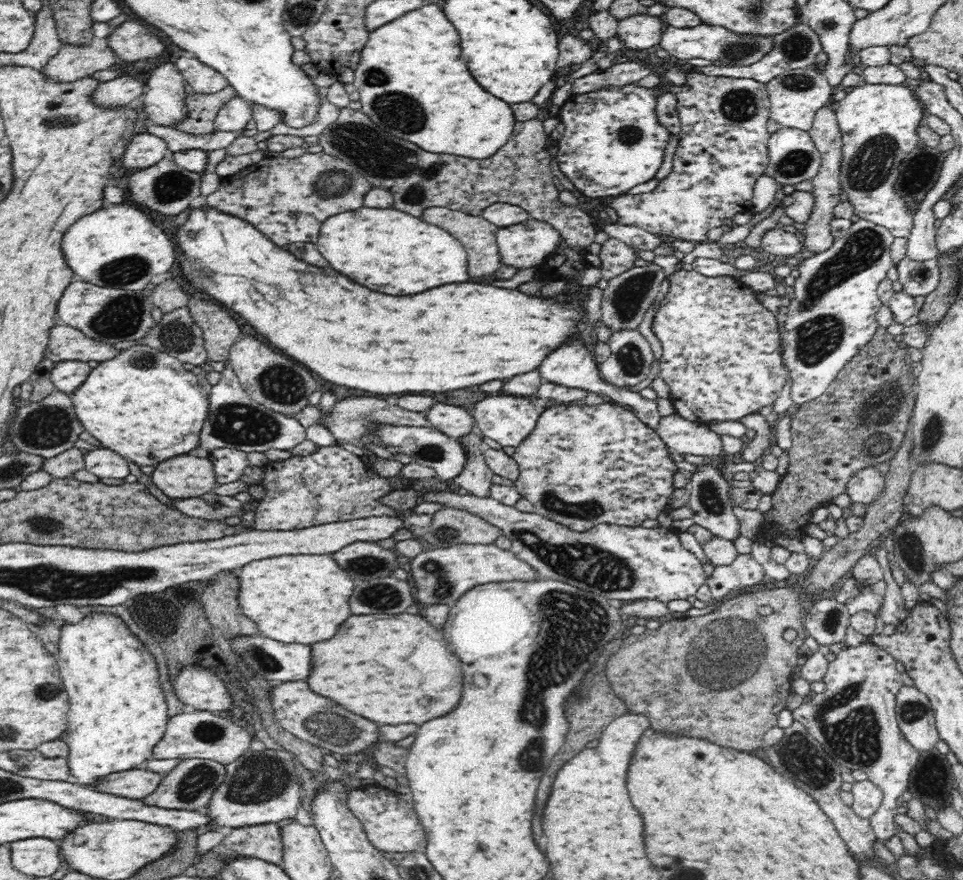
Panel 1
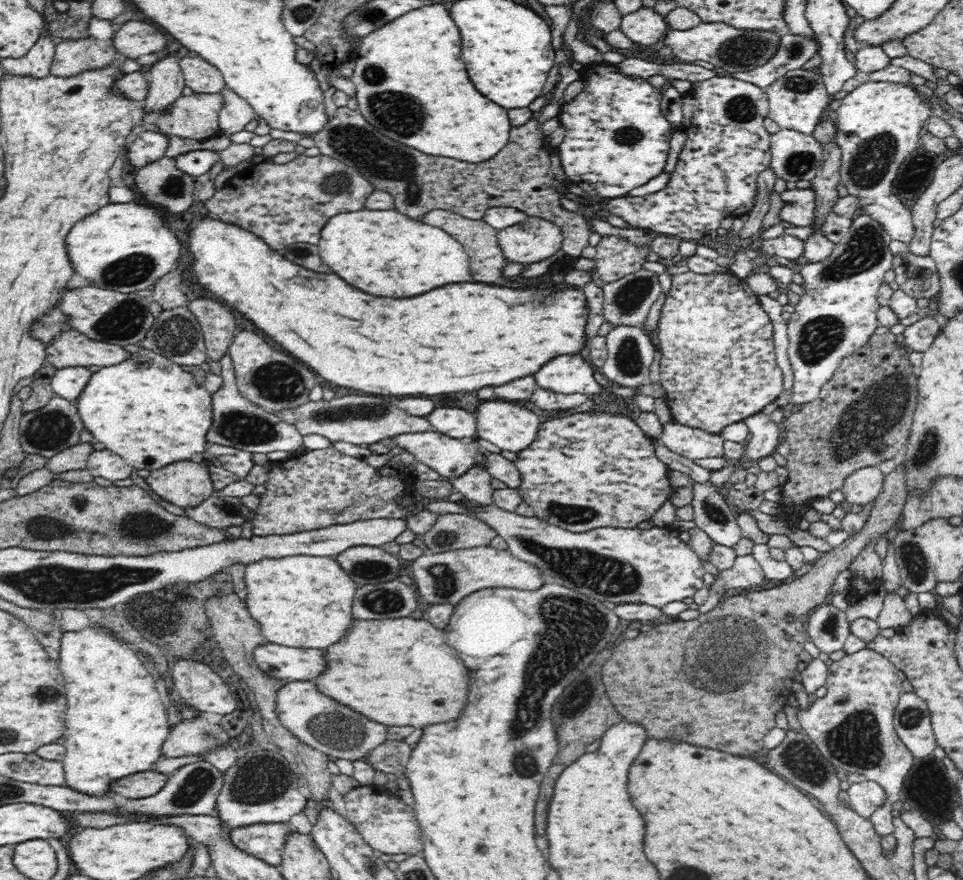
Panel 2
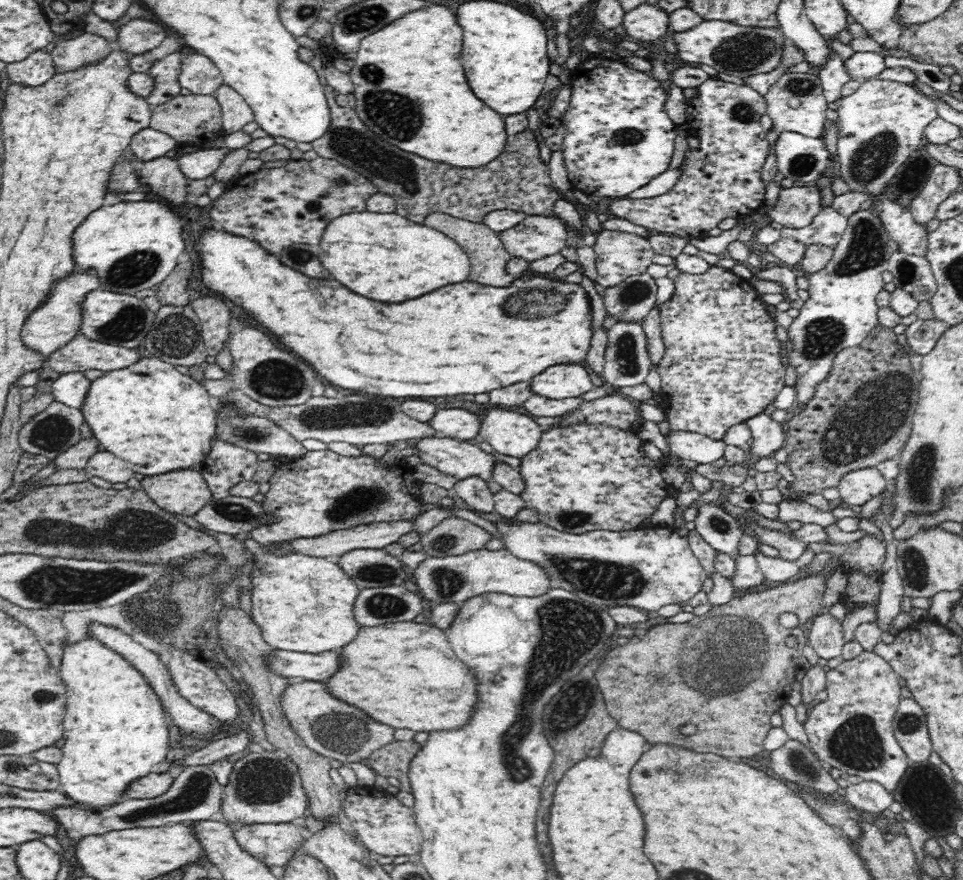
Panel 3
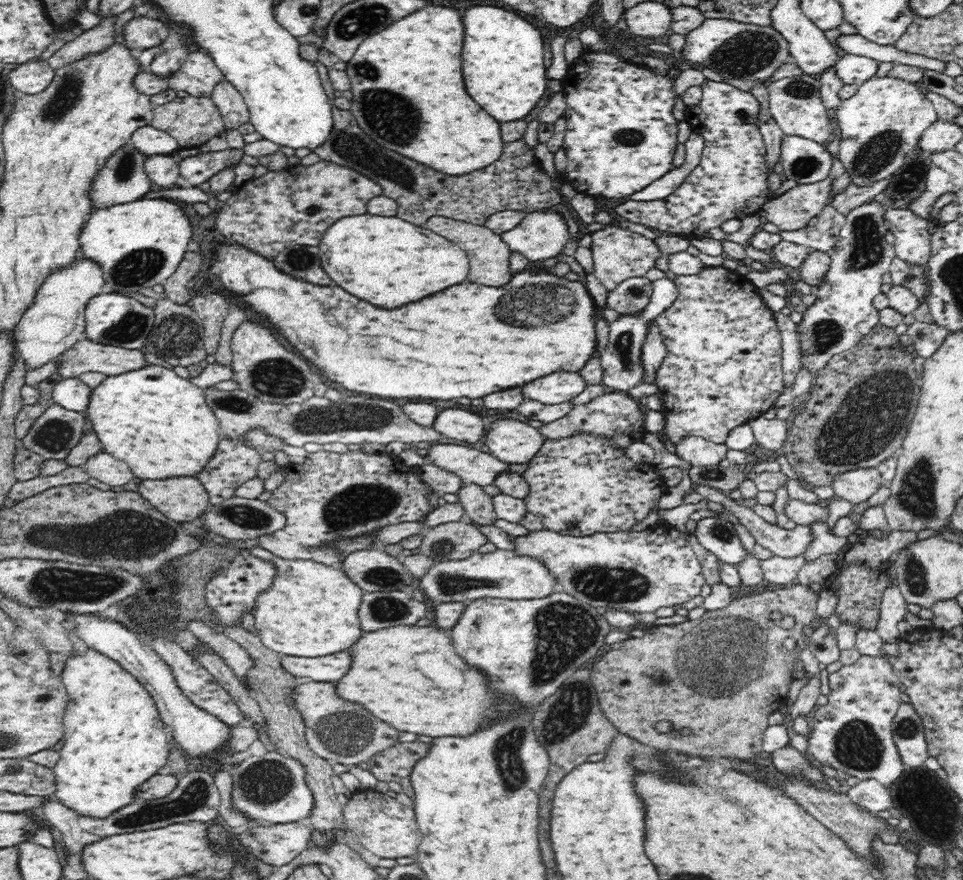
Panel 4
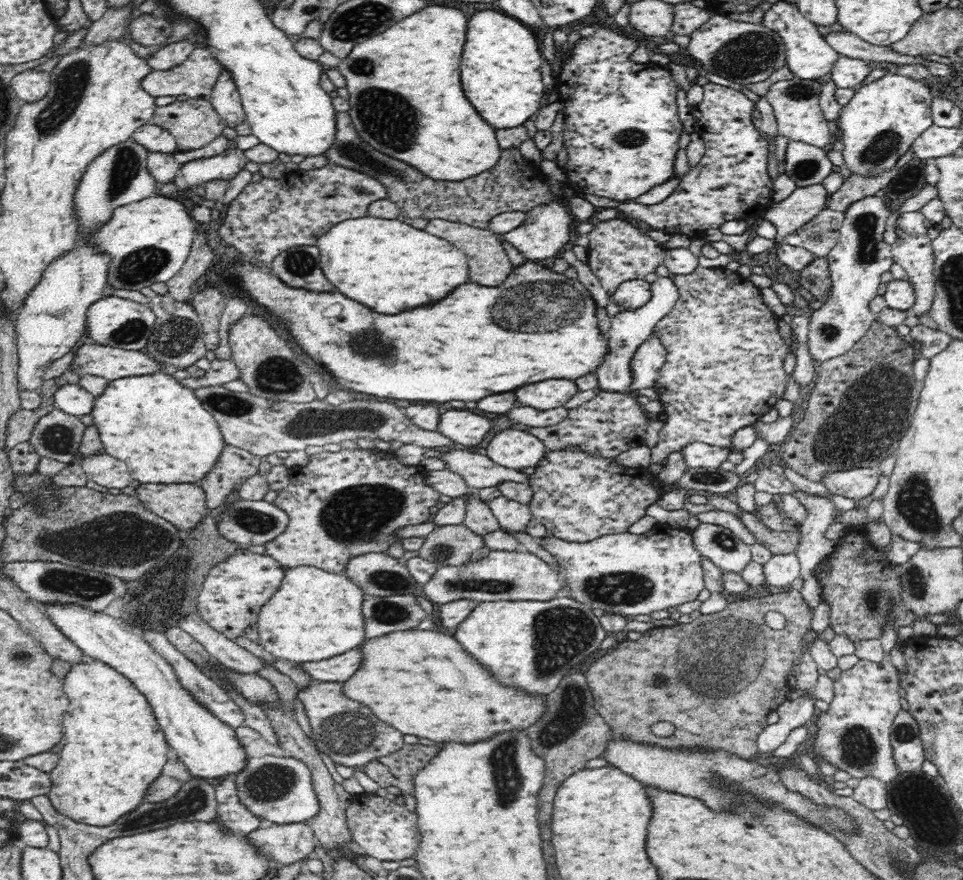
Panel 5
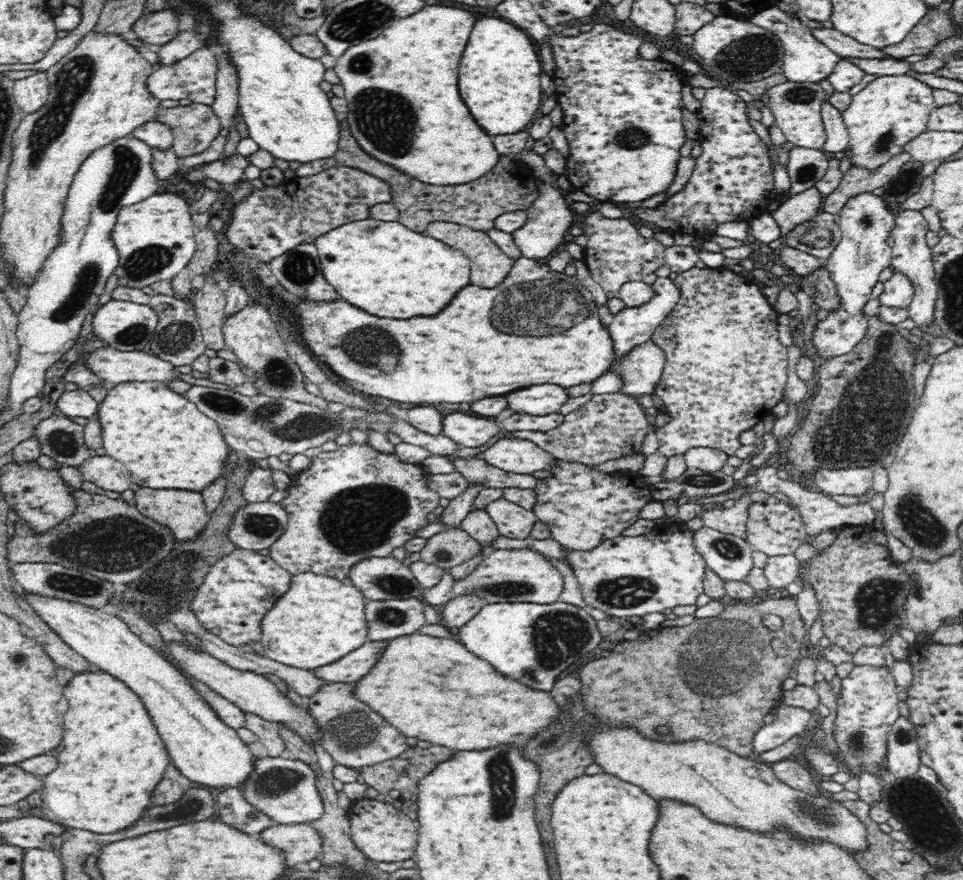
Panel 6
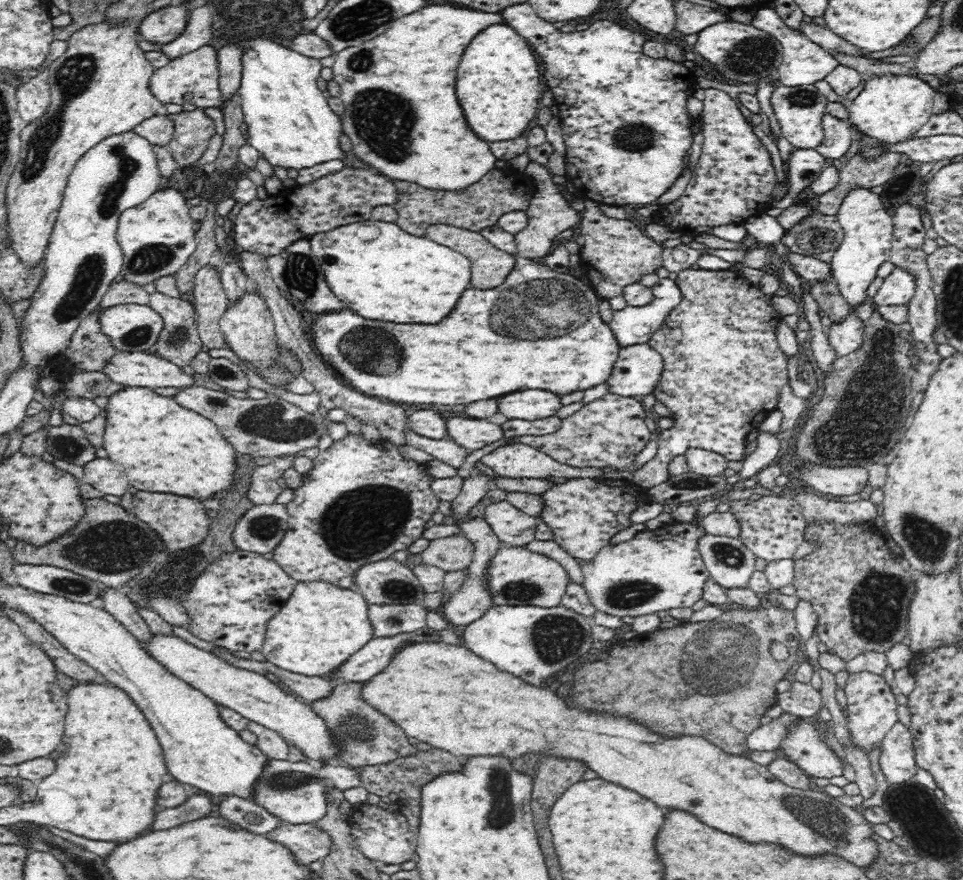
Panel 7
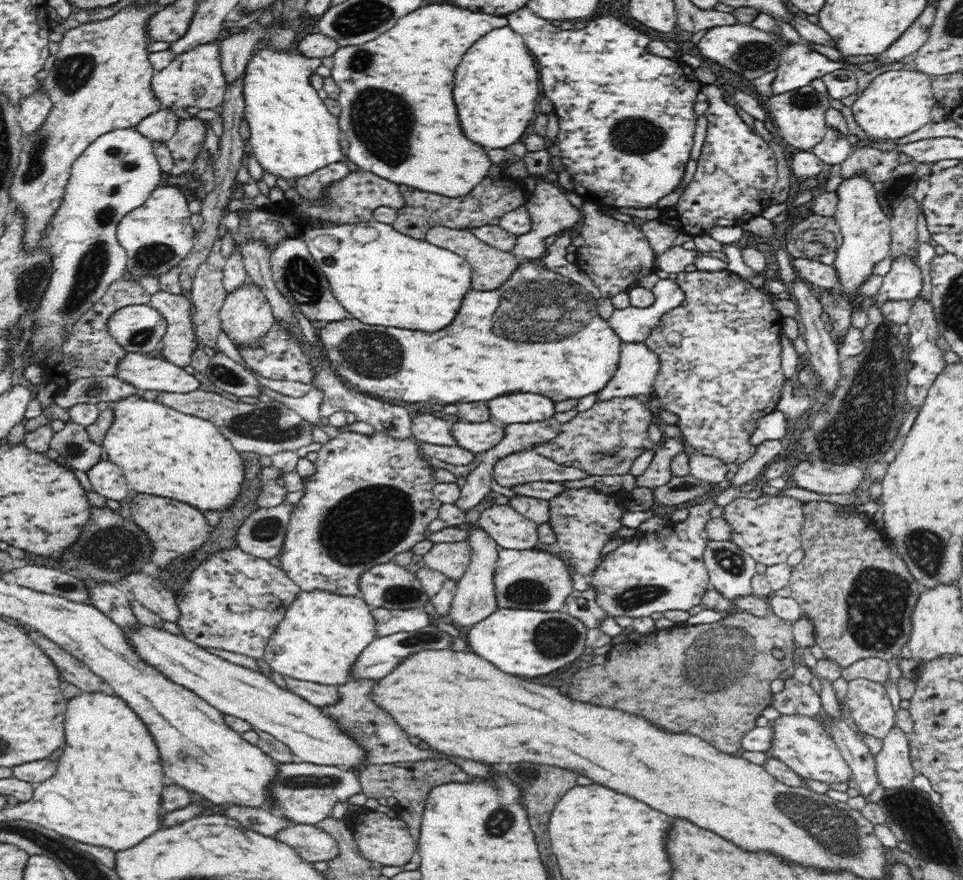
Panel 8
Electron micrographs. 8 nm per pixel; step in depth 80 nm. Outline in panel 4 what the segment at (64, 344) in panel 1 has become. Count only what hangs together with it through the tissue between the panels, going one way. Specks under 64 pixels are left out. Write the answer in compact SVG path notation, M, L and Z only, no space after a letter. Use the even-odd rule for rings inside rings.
M86 337L81 338L69 351L61 354L58 361L59 373L64 379L78 378L84 372L116 376L150 365L146 362L142 349L130 350L100 344Z

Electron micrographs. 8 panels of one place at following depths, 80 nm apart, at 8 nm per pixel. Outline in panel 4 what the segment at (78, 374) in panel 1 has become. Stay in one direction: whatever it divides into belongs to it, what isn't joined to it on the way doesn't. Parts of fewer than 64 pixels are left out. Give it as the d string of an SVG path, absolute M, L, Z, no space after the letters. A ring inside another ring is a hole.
M78 378L62 379L51 386L49 392L60 406L79 413L86 413L90 402L90 388Z

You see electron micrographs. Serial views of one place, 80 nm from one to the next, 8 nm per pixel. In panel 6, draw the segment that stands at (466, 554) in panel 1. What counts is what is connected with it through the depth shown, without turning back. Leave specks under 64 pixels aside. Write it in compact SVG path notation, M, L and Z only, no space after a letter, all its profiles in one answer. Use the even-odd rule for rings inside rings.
M496 549L480 562L478 568L455 583L445 570L440 582L432 588L422 590L422 595L425 604L430 606L444 605L454 596L474 593L490 604L552 604L559 601L564 585L563 574L543 555L526 549Z

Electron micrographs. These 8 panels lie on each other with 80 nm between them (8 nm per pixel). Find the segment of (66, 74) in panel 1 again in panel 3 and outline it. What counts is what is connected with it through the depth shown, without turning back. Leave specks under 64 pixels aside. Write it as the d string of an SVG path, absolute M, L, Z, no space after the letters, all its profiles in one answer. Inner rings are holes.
M86 32L72 40L60 41L51 52L55 72L77 70L78 66L98 62L114 48L115 45L110 41L102 36L92 35L92 32Z

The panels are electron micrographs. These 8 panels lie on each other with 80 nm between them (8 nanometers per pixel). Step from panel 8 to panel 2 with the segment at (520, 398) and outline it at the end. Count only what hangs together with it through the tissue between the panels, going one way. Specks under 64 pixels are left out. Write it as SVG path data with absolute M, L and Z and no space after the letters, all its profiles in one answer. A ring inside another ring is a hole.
M585 354L560 355L534 374L536 386L560 394L593 395L602 392L603 380Z

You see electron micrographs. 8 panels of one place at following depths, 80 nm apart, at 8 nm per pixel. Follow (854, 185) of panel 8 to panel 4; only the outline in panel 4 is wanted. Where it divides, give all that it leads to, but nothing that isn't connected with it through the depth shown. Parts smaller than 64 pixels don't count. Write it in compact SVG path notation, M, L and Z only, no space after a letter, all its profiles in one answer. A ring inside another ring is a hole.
M873 199L850 210L836 246L827 252L831 260L828 272L823 283L813 291L818 299L807 308L796 330L801 332L800 348L804 352L801 363L811 372L822 370L834 355L858 344L879 323L879 310L874 308L873 300L881 294L882 274L889 271L895 257L893 244L884 240L886 211L882 202Z

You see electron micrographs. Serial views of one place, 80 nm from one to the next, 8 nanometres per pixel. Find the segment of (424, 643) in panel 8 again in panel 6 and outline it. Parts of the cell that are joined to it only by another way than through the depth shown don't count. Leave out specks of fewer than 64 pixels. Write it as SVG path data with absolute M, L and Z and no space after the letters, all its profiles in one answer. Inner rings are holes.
M384 640L366 642L364 646L354 650L354 652L349 652L344 658L327 664L325 667L315 668L313 672L322 680L330 683L358 682L378 662L386 644L388 642L384 642Z

